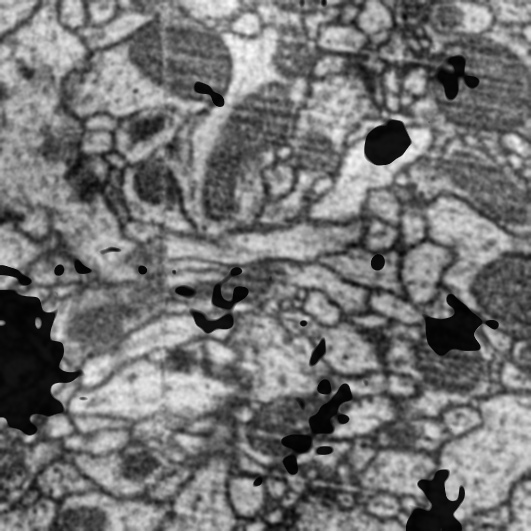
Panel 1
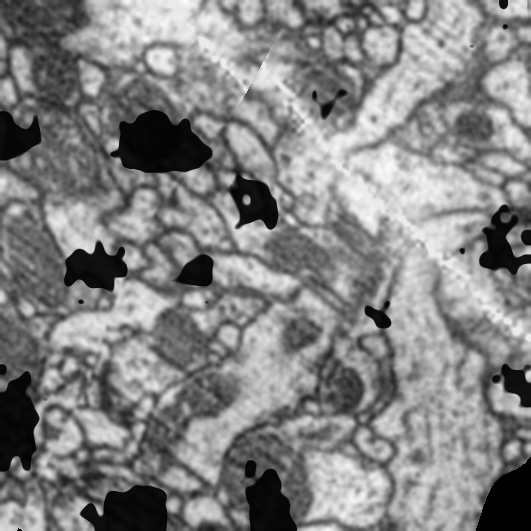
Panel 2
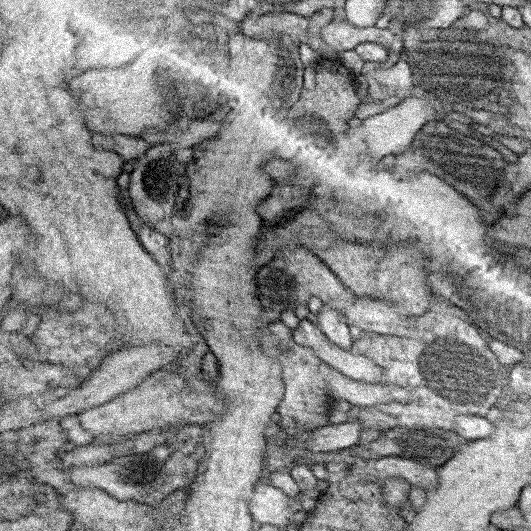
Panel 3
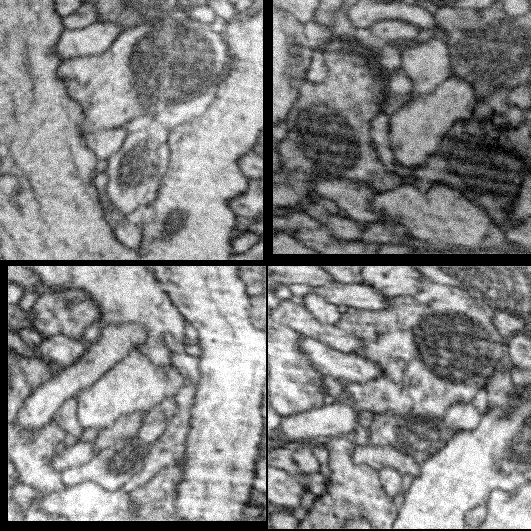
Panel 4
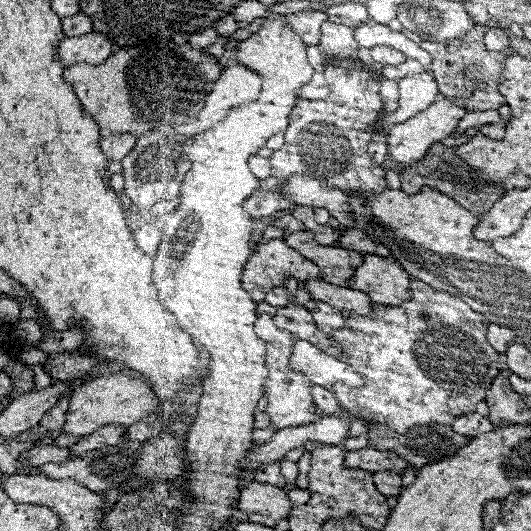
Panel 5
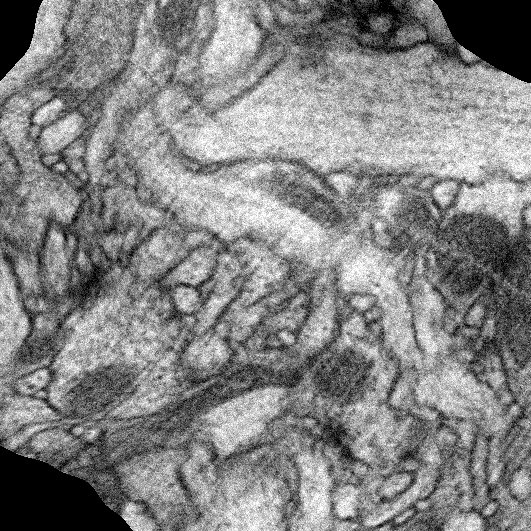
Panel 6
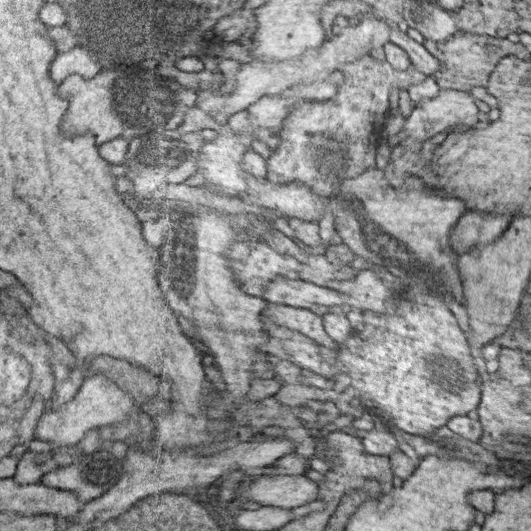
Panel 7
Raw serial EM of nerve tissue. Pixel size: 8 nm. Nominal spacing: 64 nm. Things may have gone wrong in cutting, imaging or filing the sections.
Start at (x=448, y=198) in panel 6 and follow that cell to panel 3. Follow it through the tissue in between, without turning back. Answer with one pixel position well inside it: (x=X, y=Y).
(x=131, y=147)

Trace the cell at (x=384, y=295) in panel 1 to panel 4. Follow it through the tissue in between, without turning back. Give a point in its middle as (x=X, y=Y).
(x=357, y=295)

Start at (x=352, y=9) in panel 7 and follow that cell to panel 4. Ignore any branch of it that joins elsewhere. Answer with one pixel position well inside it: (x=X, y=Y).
(x=303, y=5)

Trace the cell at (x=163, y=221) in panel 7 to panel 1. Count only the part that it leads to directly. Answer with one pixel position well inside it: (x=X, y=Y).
(x=142, y=233)

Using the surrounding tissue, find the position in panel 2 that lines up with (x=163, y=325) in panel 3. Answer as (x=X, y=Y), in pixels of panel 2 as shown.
(x=409, y=268)

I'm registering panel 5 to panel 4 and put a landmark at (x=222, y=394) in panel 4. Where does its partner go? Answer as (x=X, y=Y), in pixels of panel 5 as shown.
(x=218, y=413)

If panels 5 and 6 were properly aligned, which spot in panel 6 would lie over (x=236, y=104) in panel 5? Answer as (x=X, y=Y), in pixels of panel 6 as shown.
(x=420, y=317)

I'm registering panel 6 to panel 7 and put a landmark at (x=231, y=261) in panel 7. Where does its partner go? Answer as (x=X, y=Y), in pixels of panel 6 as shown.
(x=276, y=237)

